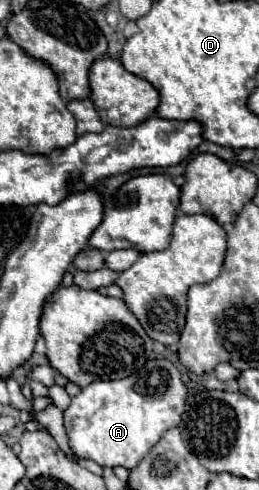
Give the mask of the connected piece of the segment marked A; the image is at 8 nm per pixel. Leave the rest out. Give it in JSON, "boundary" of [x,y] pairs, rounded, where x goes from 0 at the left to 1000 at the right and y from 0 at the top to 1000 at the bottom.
{"boundary":[[[571,735],[548,755],[471,776],[371,776],[317,792],[301,808],[278,812],[278,824],[247,837],[247,873],[263,886],[263,902],[278,922],[301,935],[340,935],[386,947],[394,955],[517,955],[571,918],[618,898],[618,890],[695,865],[695,849],[718,833],[718,788],[695,776],[687,751],[656,735]]]}

